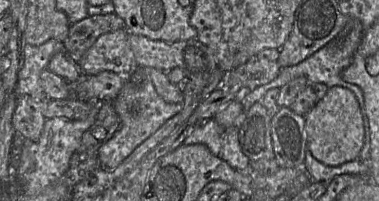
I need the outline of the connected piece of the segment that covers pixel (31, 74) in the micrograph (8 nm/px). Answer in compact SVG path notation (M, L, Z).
M51 39L46 43L35 46L28 43L24 46L24 63L18 74L16 95L31 96L46 101L48 97L41 85L41 73L48 69L51 58L60 52L65 52L63 42Z

